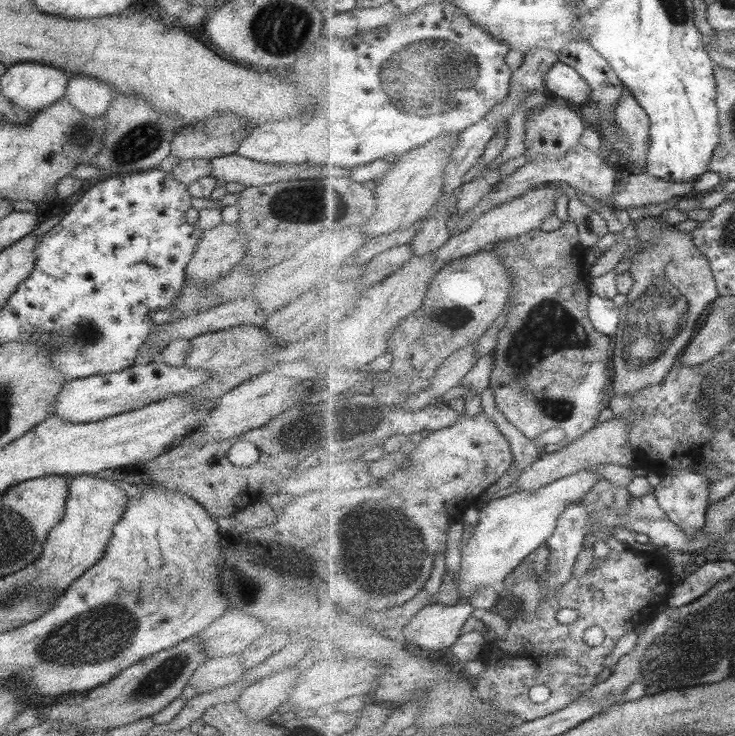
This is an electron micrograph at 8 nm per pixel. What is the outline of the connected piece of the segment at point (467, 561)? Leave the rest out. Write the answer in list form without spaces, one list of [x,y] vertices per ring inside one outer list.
[[[586,469],[582,472],[560,478],[556,482],[552,482],[552,484],[546,484],[540,490],[534,490],[534,492],[518,492],[490,501],[481,510],[481,521],[479,526],[475,527],[474,535],[462,549],[462,566],[459,573],[459,582],[461,583],[461,595],[466,600],[464,602],[469,602],[470,598],[480,588],[486,588],[488,585],[496,588],[501,587],[507,577],[515,573],[517,568],[521,567],[530,555],[536,554],[541,547],[548,544],[550,537],[554,536],[556,529],[558,529],[562,513],[572,503],[584,503],[586,495],[594,490],[594,486],[598,485],[600,479],[606,478],[600,476],[598,472],[590,472],[590,470]]]

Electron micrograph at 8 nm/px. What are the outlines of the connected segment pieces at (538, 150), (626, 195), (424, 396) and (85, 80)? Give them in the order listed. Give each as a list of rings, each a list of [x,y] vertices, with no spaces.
[[[551,95],[548,105],[534,113],[534,117],[528,123],[526,146],[528,147],[527,160],[534,161],[540,157],[562,157],[574,151],[574,147],[580,145],[580,140],[586,130],[584,120],[578,107],[568,100],[562,100]]]
[[[649,172],[623,176],[616,191],[614,204],[617,211],[621,208],[633,210],[640,206],[662,204],[674,196],[701,198],[703,192],[694,190],[693,182],[670,182]]]
[[[478,341],[460,348],[449,359],[446,359],[446,364],[438,369],[438,374],[434,375],[432,385],[425,392],[412,396],[399,408],[404,411],[421,410],[432,405],[435,399],[445,396],[450,390],[457,392],[462,380],[482,359],[482,356],[476,352],[477,343]]]
[[[82,74],[71,75],[66,87],[66,102],[70,102],[74,108],[78,108],[82,114],[96,118],[103,116],[112,104],[112,99],[117,91],[94,76]]]

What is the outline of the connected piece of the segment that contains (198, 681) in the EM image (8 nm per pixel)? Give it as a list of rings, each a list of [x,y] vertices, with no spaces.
[[[232,654],[220,658],[207,659],[190,676],[188,685],[196,688],[196,692],[212,692],[234,681],[237,681],[245,671],[241,654]]]

